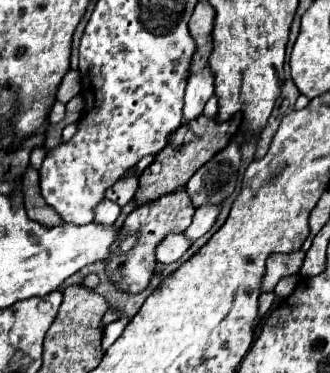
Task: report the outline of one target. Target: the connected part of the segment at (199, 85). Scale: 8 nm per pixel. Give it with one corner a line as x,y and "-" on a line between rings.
204,68
198,74
188,78
186,94
184,94
184,108
182,108
182,122
190,122
198,118
204,110
204,104
214,94
214,76
210,68

